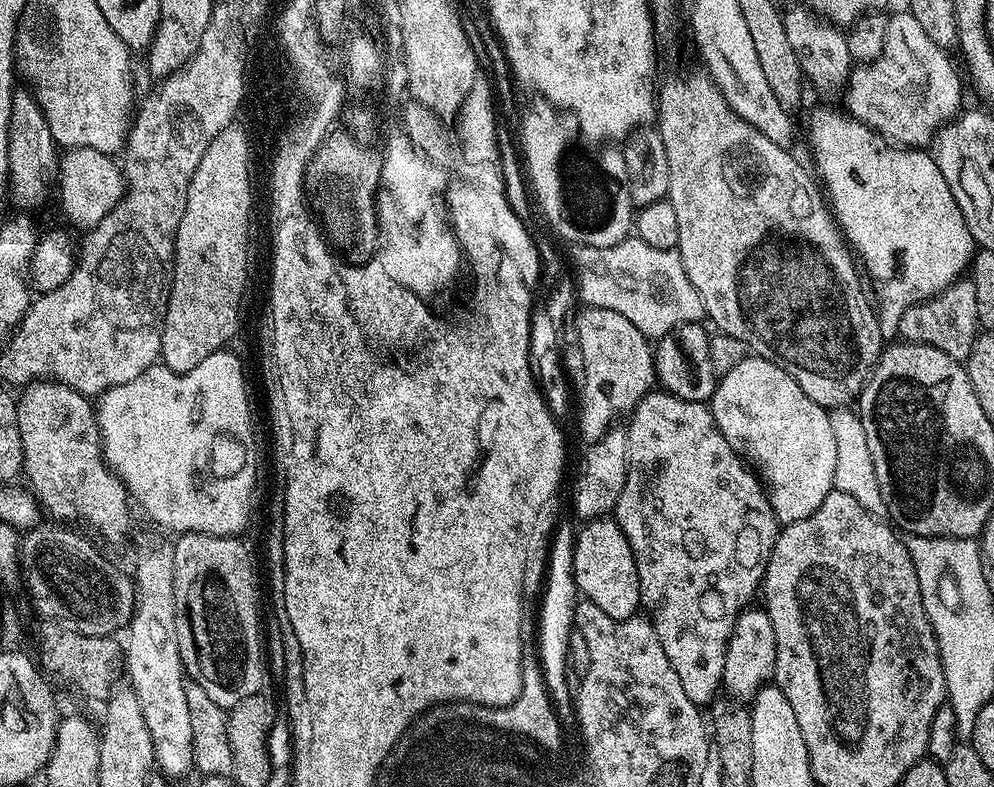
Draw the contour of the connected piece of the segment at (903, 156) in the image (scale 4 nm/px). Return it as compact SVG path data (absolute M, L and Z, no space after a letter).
M814 109L808 120L808 144L816 163L814 172L826 193L831 215L844 240L862 261L863 271L873 276L871 291L878 305L880 330L888 334L907 308L937 296L946 286L961 279L969 271L978 245L970 234L970 226L966 226L966 218L962 218L962 210L958 210L958 202L954 202L954 194L950 194L950 186L946 186L946 178L942 178L942 170L938 170L935 159L927 151L889 144L863 122L841 112Z

